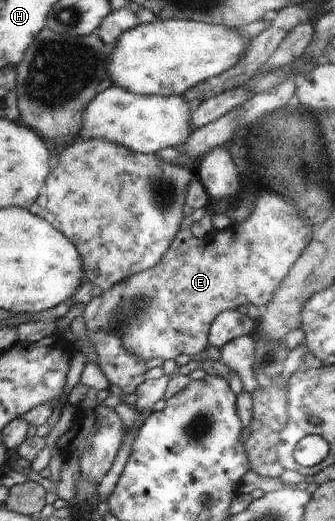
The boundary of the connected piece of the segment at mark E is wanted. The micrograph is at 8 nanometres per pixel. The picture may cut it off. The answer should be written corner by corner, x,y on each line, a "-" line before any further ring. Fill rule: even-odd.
195,175
192,181
190,181
190,185
188,185
188,191
186,191
184,205
184,217
186,220
181,224
178,233
176,233
176,237
172,240
170,247
168,247
166,253
162,256
162,259
158,261
155,267
146,269
146,271
140,273
134,273
134,275
112,285
108,291
102,291
101,295
93,296
91,301
87,303
86,310
83,312
84,321
86,321
86,329
89,332
98,333
98,331
102,331
102,333
104,333
104,331
106,331
106,333
108,333
108,331
110,331
110,333
112,333
112,331
114,331
114,333
118,333
118,337
122,339
122,345
124,345
124,349
126,349
128,353
134,353
136,357
142,357
142,359
145,360
153,359
154,357
160,358
163,361
166,361
167,359
175,360
178,355
194,355
197,358
201,358
204,356
206,346
209,345
208,332
210,324
216,319
216,316
219,313
226,310
240,309
241,306
245,305
256,305
256,307
263,309
272,301
276,289
280,287
280,283
282,283
284,277
287,276
292,264
300,257
300,254
306,249
308,243
310,243
313,236
313,229
310,229
308,225
302,223
302,219
300,219
300,215
294,211
294,207
287,201
284,201
282,197
276,196
275,193
274,195
262,193
258,196
258,199
254,201
254,207
244,223
237,223
235,225
230,224
224,231
212,230
204,238
196,238
192,235
190,229
192,222
189,220
189,216
195,209
205,206
208,201
209,195
206,193
206,189
204,189
199,178

